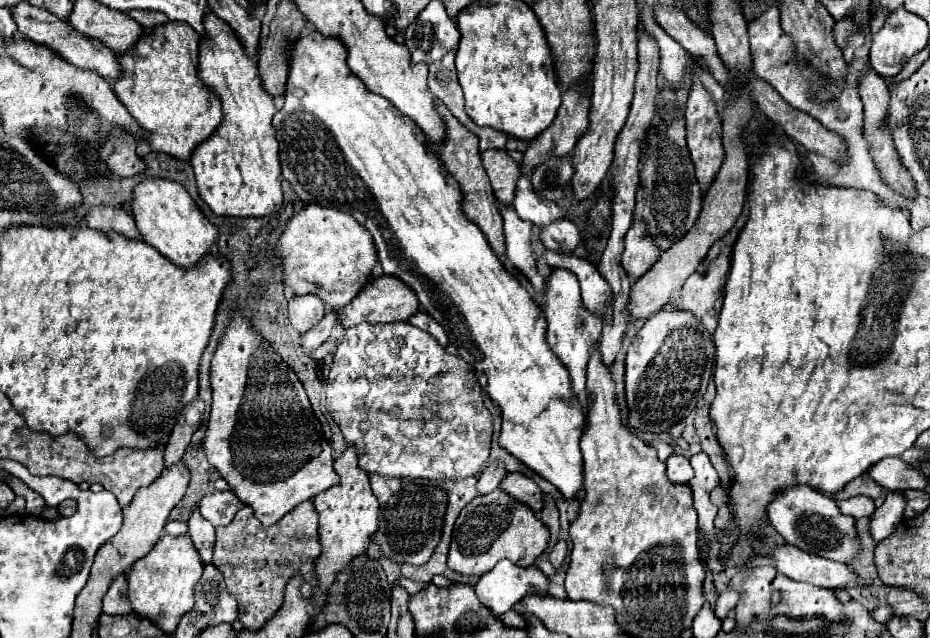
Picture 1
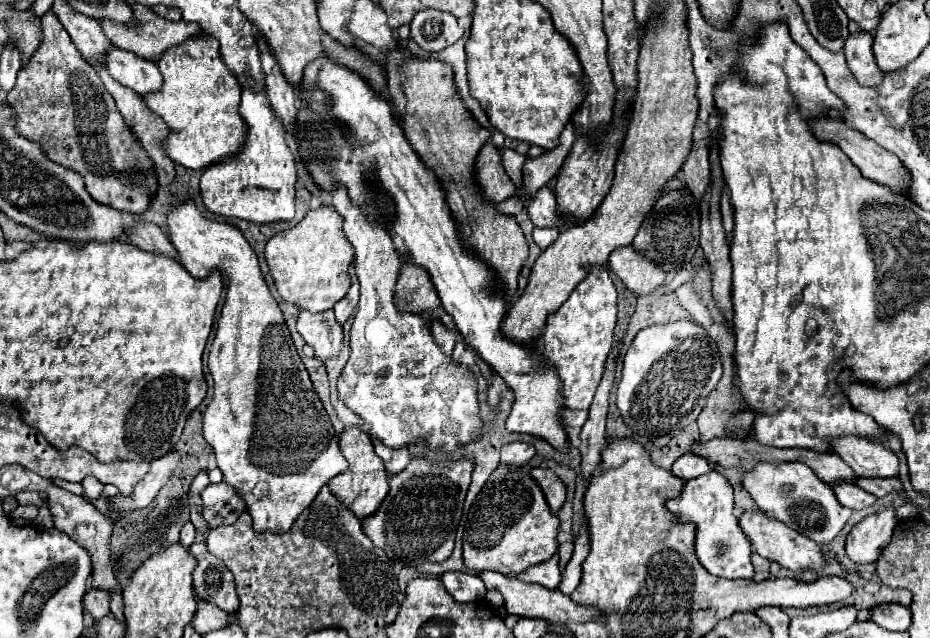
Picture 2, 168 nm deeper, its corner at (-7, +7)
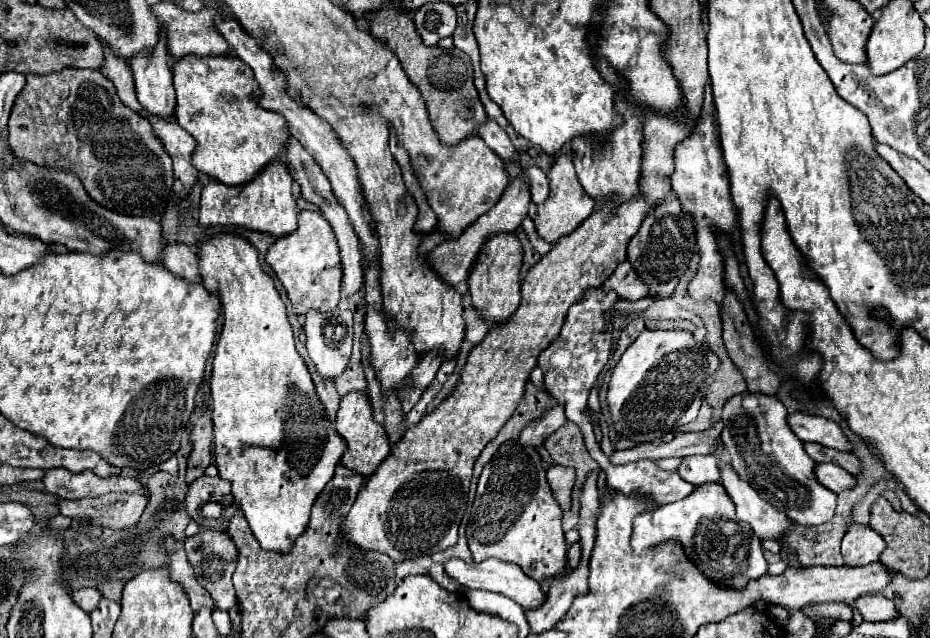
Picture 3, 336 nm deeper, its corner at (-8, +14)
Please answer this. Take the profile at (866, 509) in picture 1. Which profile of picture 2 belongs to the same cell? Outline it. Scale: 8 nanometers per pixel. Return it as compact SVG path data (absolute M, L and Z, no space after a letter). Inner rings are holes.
M848 482L836 484L834 486L834 494L850 510L862 510L862 508L868 508L868 506L872 506L876 502L874 494L862 490L856 484L848 484Z

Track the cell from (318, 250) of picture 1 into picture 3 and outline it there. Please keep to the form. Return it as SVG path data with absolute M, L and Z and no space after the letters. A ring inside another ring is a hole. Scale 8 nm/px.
M301 211L297 231L275 241L269 247L265 261L275 271L277 279L283 283L295 315L307 315L311 309L327 313L337 307L341 291L339 247L329 221L321 213Z

